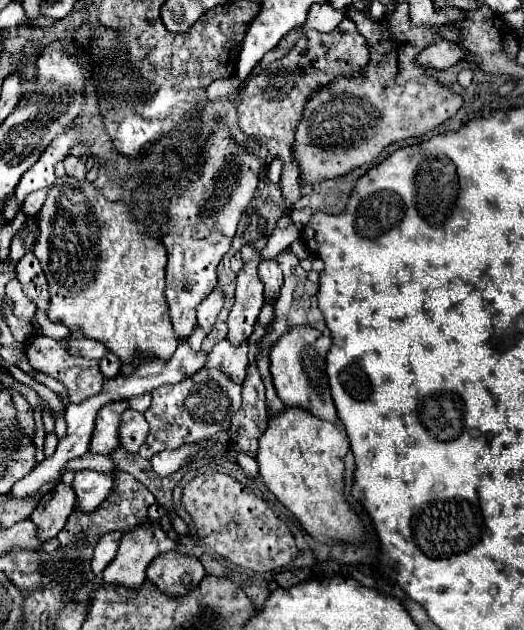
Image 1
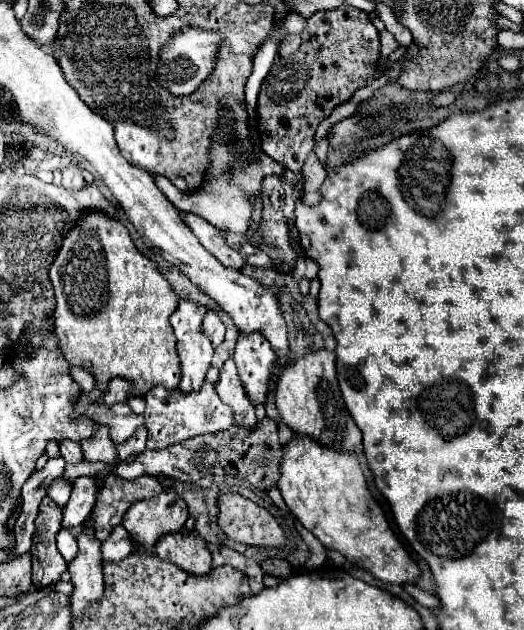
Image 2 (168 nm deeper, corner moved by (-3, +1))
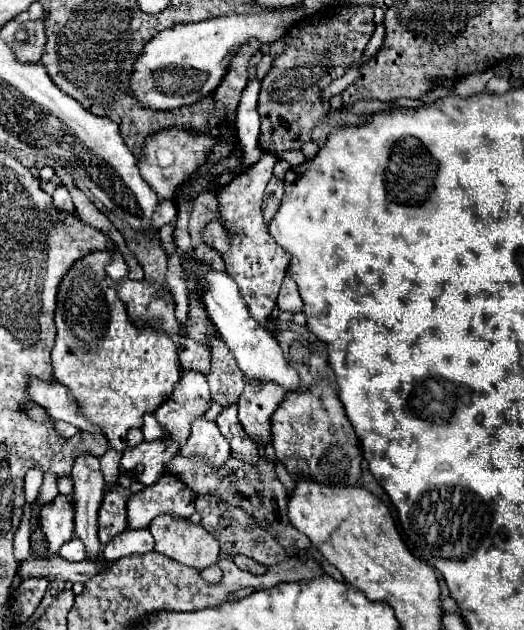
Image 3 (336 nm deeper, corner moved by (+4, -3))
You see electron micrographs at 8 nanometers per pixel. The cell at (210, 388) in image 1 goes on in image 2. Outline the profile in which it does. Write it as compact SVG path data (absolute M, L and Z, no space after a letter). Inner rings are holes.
M204 380L202 388L198 392L182 392L180 388L168 390L168 388L162 388L160 384L150 388L150 392L146 394L144 420L146 420L146 428L148 428L146 448L162 450L162 448L168 448L172 444L186 440L186 438L192 438L196 434L228 430L234 422L234 414L230 412L230 406L226 406L220 400L220 396L214 390L214 384Z

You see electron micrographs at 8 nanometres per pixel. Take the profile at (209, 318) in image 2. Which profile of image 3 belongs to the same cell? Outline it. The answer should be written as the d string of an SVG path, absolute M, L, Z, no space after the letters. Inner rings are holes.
M189 336L177 338L177 350L179 350L179 362L181 362L181 370L197 370L197 372L207 372L207 368L211 368L211 350L201 344L191 340Z

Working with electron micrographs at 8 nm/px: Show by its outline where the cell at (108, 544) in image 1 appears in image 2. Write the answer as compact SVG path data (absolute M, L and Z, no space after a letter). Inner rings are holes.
M124 526L114 528L114 532L102 542L102 560L104 562L118 562L124 560L128 554L132 554L134 542L124 530Z

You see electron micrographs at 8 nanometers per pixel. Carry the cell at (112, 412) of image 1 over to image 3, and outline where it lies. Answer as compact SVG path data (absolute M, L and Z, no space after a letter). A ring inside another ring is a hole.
M91 454L79 456L71 472L75 484L75 534L83 540L89 560L99 560L101 542L97 538L97 512L103 502L105 480L99 470L99 460Z

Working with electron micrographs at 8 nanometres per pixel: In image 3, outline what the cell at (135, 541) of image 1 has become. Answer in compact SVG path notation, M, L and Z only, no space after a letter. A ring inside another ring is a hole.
M165 472L157 484L131 494L127 502L129 528L147 528L153 518L163 514L189 518L195 512L195 496L183 480L179 482L175 474Z

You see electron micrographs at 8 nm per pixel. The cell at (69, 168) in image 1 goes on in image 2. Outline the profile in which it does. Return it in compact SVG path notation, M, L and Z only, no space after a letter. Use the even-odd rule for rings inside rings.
M66 166L62 170L62 186L68 188L68 190L80 190L84 186L84 178L82 178L82 172L76 168L76 166Z

